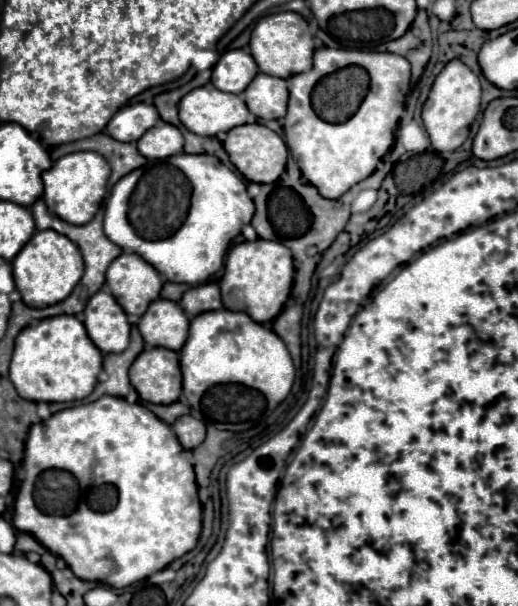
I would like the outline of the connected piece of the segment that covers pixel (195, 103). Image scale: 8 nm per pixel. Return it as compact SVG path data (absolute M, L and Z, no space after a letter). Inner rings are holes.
M211 83L197 87L193 91L189 91L181 103L179 103L179 119L181 123L195 135L207 135L213 137L221 131L229 131L237 125L245 125L249 121L249 109L243 101L241 95L233 95L233 93L223 93L219 89L215 89Z

